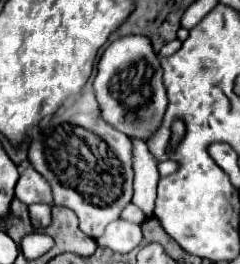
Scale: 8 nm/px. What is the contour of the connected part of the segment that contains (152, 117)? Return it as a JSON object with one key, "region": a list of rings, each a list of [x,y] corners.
{"region":[[[121,37],[121,39],[113,41],[101,55],[97,71],[99,73],[95,77],[93,87],[95,87],[97,101],[101,105],[103,119],[129,137],[139,137],[143,141],[149,139],[151,133],[157,131],[157,127],[163,119],[163,113],[167,109],[167,97],[165,97],[165,87],[163,87],[163,79],[161,79],[163,71],[161,71],[155,51],[151,49],[151,41],[147,41],[147,37]]]}

